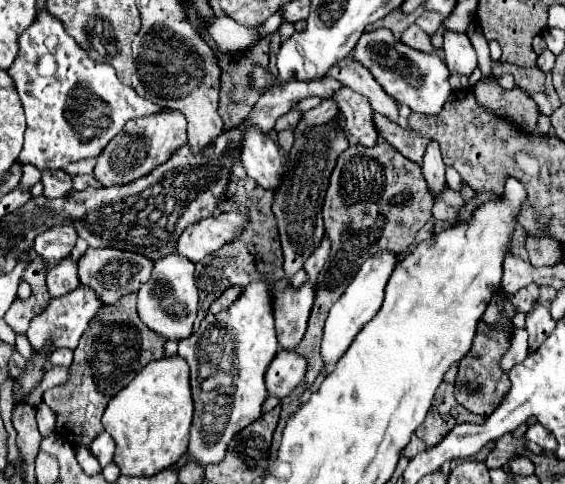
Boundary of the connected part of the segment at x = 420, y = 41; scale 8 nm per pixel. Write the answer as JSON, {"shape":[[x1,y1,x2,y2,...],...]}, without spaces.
{"shape":[[413,23,413,25,409,25,409,27,405,29,405,33,403,33,401,41,403,41,407,47,413,47,413,49,417,49,417,51,437,53,437,55,441,55,441,57,443,57,443,51,441,51,441,49,433,49,429,35,427,35,421,27,417,27,415,23]]}

